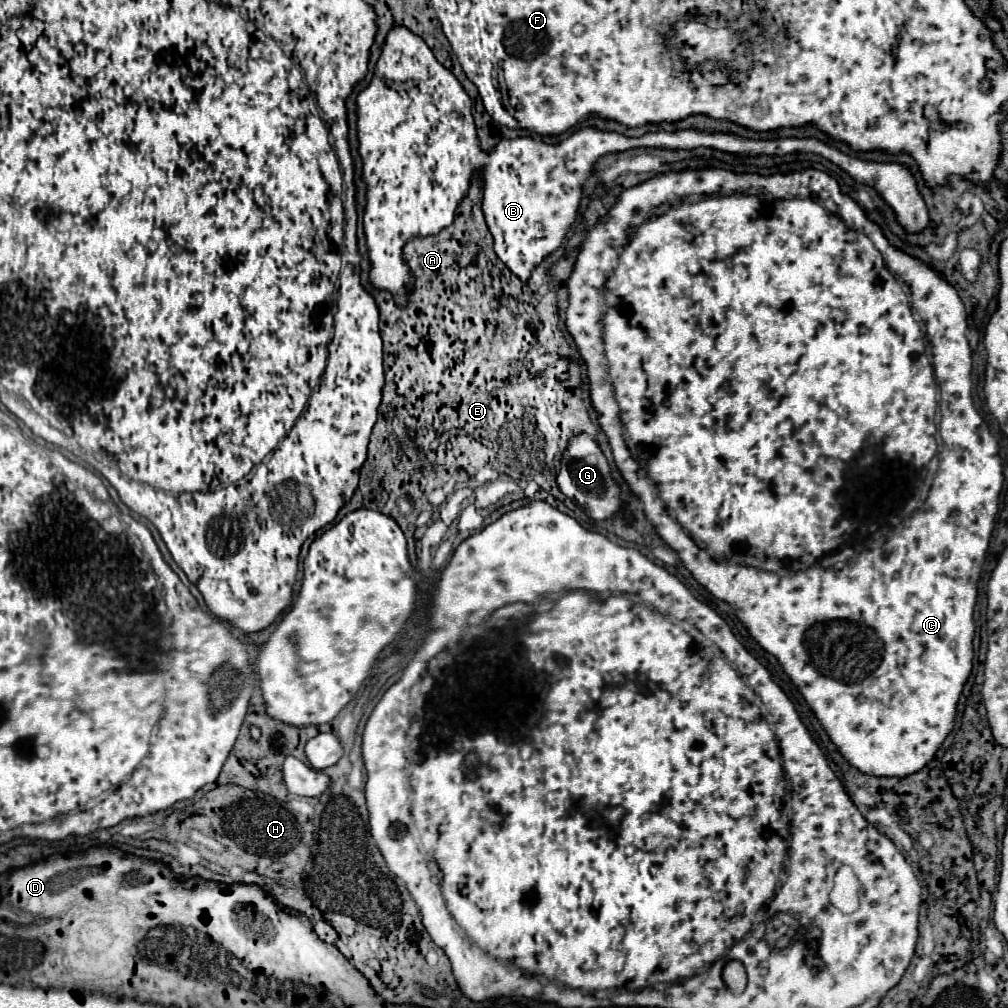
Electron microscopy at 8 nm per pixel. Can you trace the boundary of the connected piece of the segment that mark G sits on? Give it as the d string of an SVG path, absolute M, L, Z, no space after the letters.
M584 432L572 436L566 450L562 452L556 482L558 488L594 520L606 520L620 508L620 488L612 480L608 460L598 448L598 444Z

